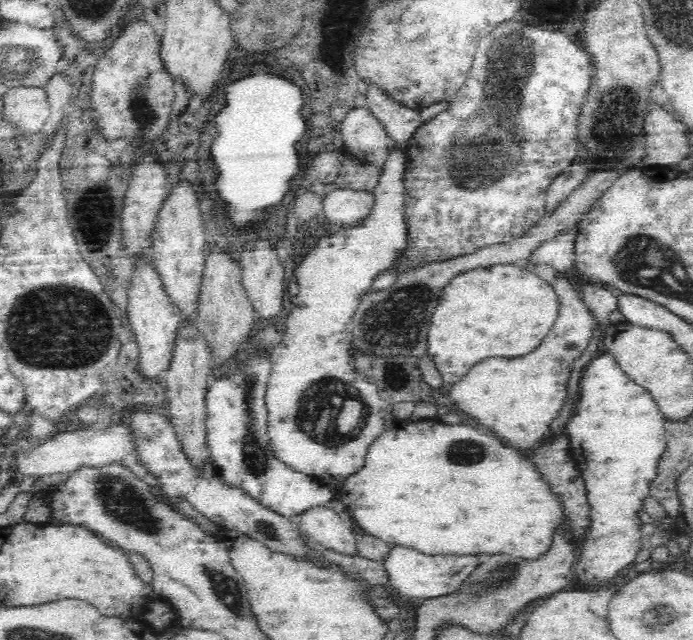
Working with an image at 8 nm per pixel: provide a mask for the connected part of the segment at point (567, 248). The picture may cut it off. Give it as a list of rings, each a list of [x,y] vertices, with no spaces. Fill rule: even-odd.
[[[580,221],[535,248],[528,260],[522,261],[522,265],[532,267],[533,265],[550,264],[559,273],[570,272],[575,264],[575,244],[579,231]]]

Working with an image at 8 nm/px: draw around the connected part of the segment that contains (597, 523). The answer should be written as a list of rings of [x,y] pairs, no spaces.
[[[606,351],[592,360],[580,380],[580,400],[574,416],[566,424],[566,432],[570,438],[572,458],[578,466],[586,489],[587,502],[591,506],[590,532],[582,548],[578,551],[575,575],[580,581],[593,587],[604,589],[622,568],[632,564],[638,552],[647,545],[647,540],[640,530],[640,510],[644,510],[644,500],[650,496],[650,484],[658,474],[658,462],[667,446],[667,419],[662,416],[660,408],[654,404],[652,396],[641,386],[634,384],[623,372],[615,356]]]

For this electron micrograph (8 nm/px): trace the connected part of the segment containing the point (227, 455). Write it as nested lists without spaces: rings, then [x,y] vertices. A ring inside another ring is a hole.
[[[258,350],[258,354],[252,355],[244,366],[239,365],[208,388],[208,416],[205,422],[207,448],[218,478],[228,488],[239,488],[243,494],[284,518],[302,516],[304,512],[318,506],[328,507],[332,500],[332,490],[328,488],[328,484],[316,482],[311,476],[292,471],[276,458],[271,449],[264,404],[268,380],[270,362],[262,360],[262,354]]]

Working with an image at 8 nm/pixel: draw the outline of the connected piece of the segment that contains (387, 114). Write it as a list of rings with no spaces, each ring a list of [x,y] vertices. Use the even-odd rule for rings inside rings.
[[[371,84],[368,85],[366,94],[368,111],[382,125],[392,144],[405,152],[418,128],[425,124],[421,112],[394,102],[383,94],[381,88]]]

